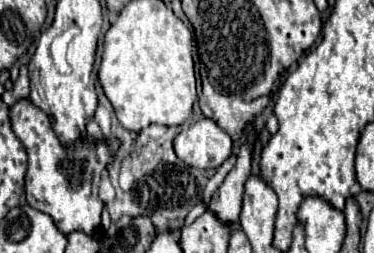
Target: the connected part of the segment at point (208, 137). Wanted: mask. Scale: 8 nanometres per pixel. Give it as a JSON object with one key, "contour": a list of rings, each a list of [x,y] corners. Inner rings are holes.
{"contour":[[[200,119],[174,139],[176,155],[198,169],[216,169],[232,155],[232,139],[212,119]]]}

